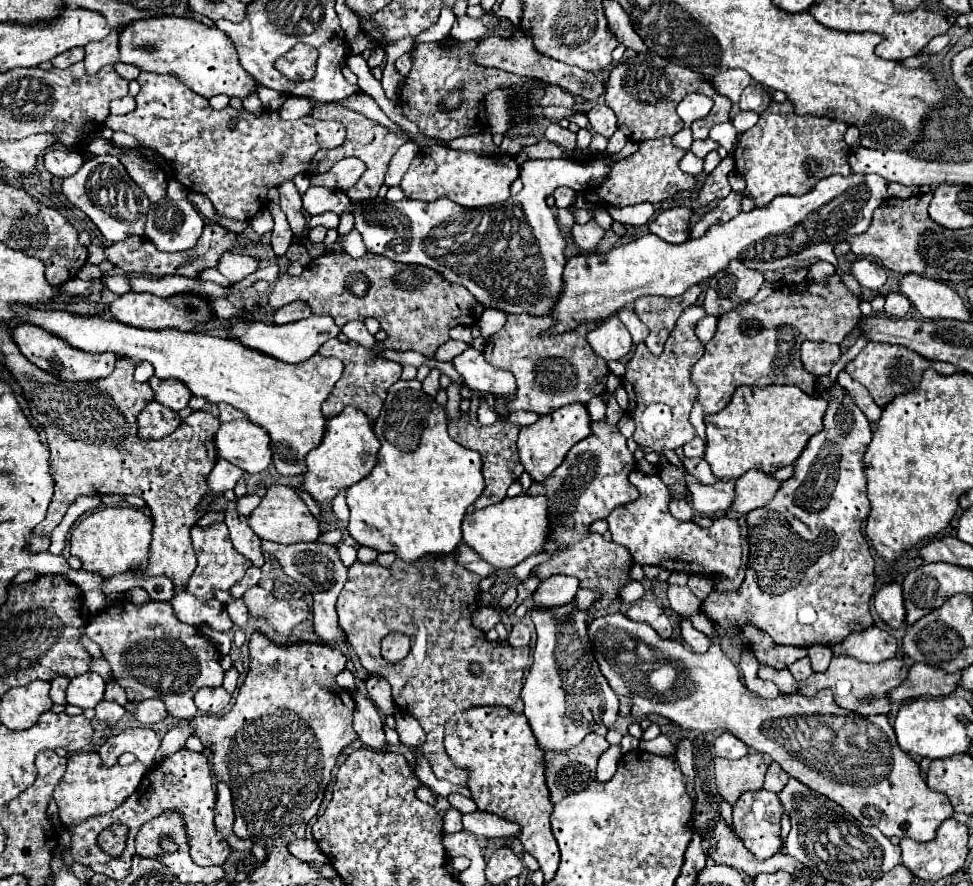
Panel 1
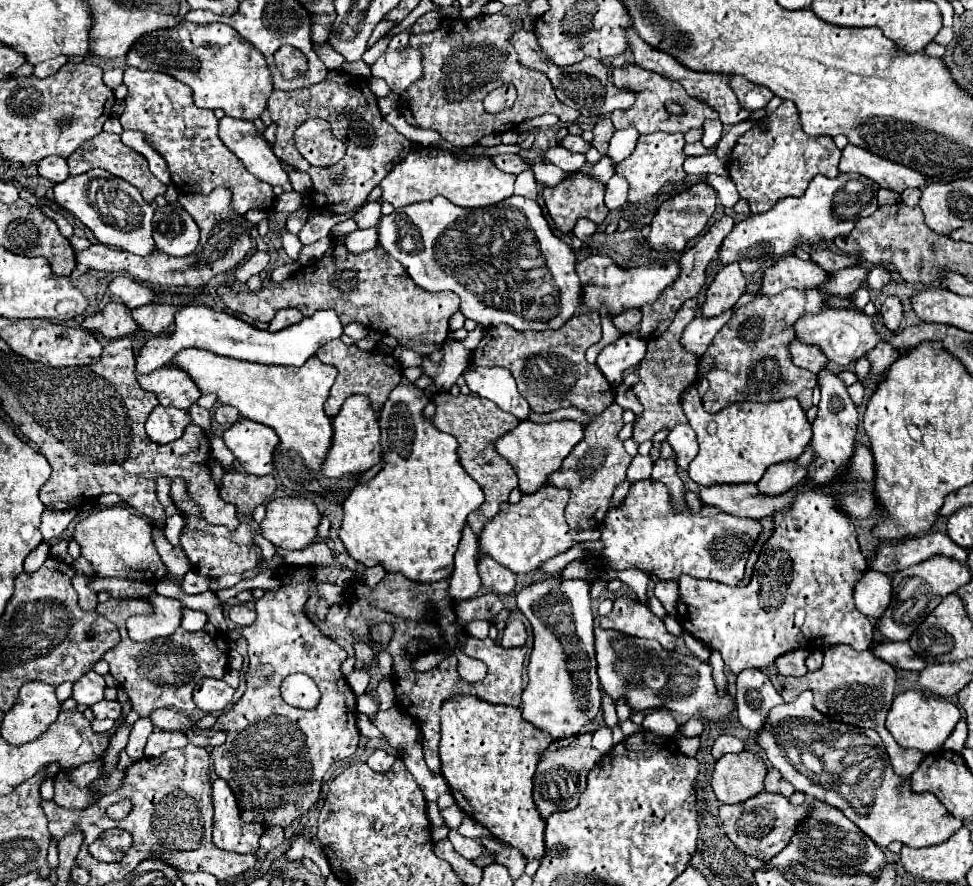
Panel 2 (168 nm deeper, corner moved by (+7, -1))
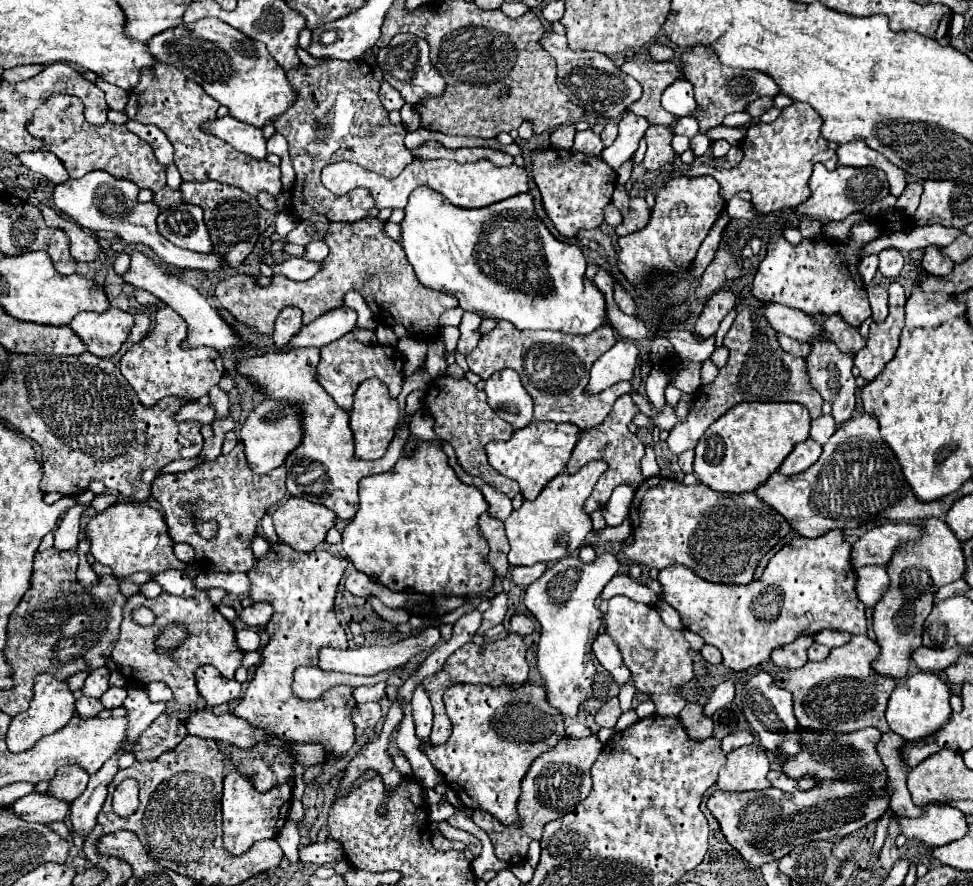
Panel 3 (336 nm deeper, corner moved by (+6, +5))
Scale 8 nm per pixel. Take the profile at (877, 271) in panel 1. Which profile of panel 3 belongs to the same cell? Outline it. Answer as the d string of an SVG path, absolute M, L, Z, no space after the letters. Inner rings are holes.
M884 249L880 253L880 267L878 269L884 277L890 277L890 279L898 277L902 267L904 267L904 257L898 249Z

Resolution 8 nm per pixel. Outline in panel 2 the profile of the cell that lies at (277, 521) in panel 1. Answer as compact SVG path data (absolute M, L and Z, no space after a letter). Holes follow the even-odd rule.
M275 497L265 505L265 509L267 509L267 513L265 513L265 519L261 521L261 533L275 547L305 549L309 543L313 543L321 515L309 499L305 499L305 497Z

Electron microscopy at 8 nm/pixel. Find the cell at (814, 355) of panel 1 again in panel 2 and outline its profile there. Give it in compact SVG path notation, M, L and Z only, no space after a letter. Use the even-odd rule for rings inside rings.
M793 341L789 345L791 351L791 359L797 367L807 369L811 373L819 373L819 369L827 367L827 357L823 357L823 353L819 353L819 349L815 349L815 345L803 345L801 341Z

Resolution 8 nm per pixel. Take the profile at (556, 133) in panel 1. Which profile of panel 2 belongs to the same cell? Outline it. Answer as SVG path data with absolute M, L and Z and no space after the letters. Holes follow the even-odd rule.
M567 135L559 145L569 151L581 151L581 153L587 153L587 149L589 149L589 143L585 143L581 137L573 137L573 135Z

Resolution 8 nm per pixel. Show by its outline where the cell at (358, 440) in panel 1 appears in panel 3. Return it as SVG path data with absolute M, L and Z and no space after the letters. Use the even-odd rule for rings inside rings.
M366 379L356 395L354 395L354 407L350 411L350 427L354 431L356 441L356 457L358 459L380 459L390 441L394 439L394 429L400 419L400 405L396 397L388 395L388 387L380 379Z

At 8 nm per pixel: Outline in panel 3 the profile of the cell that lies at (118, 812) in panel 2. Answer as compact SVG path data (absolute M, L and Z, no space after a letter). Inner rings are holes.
M126 779L116 787L112 807L113 811L122 817L132 815L136 811L136 807L138 807L138 783L136 783L136 779Z

